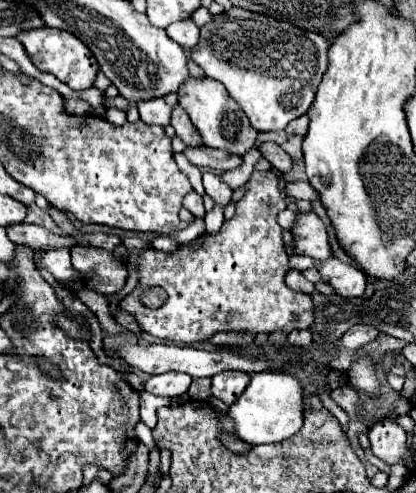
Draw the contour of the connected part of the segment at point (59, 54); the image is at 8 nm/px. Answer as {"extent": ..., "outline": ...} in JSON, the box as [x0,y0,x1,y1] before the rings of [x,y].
{"extent":[17,28,97,92],"outline":[[[39,28],[39,30],[31,30],[31,32],[21,32],[17,36],[27,52],[27,56],[31,58],[31,62],[35,64],[35,68],[39,72],[49,72],[55,78],[59,78],[63,84],[67,84],[71,90],[79,92],[79,90],[87,90],[93,86],[93,80],[97,76],[97,60],[93,58],[93,54],[87,50],[87,46],[71,36],[69,32],[61,32],[55,28]]]}

